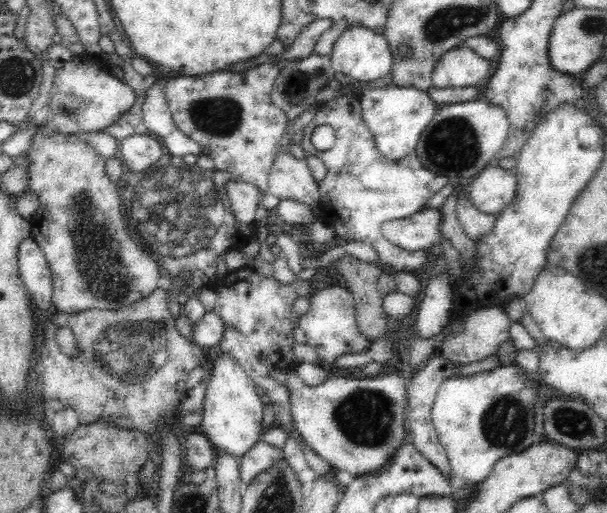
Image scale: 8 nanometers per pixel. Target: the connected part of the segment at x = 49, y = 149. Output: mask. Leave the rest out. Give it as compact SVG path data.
M36 126L36 134L32 138L32 144L30 144L30 150L28 150L28 176L29 176L29 190L37 194L40 201L39 207L36 212L28 220L30 221L31 238L39 245L39 248L43 251L45 258L47 259L53 286L52 286L52 301L53 307L58 311L77 314L84 310L100 309L100 310L117 310L123 307L132 305L139 302L144 298L150 297L150 294L160 286L160 277L163 274L159 264L155 262L146 252L134 244L128 235L127 223L124 217L120 214L122 212L122 195L119 194L119 190L116 189L116 184L113 183L107 172L105 171L105 158L100 156L85 140L83 136L74 136L73 134L60 134L59 132L51 132L51 130L44 129L44 126Z

